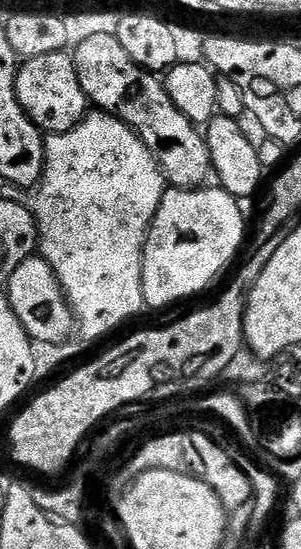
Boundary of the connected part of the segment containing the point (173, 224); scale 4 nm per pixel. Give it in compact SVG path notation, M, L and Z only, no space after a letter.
M218 185L164 190L143 246L143 301L148 308L167 307L178 299L201 294L234 261L243 243L243 211L239 207L240 200Z

